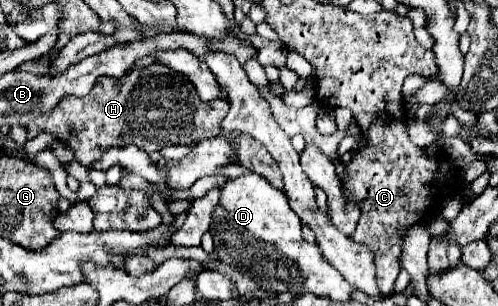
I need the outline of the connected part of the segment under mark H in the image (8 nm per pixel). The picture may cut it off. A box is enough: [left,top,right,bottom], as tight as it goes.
[27,65,285,191]

